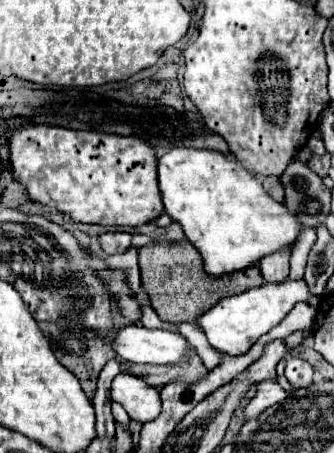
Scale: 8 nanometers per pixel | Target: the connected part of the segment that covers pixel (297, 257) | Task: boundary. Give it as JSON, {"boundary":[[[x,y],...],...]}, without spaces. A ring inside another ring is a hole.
{"boundary":[[[305,227],[303,233],[299,235],[295,247],[293,247],[293,253],[291,253],[291,273],[289,273],[289,279],[303,279],[307,255],[309,255],[313,243],[315,243],[315,229],[313,227]]]}

